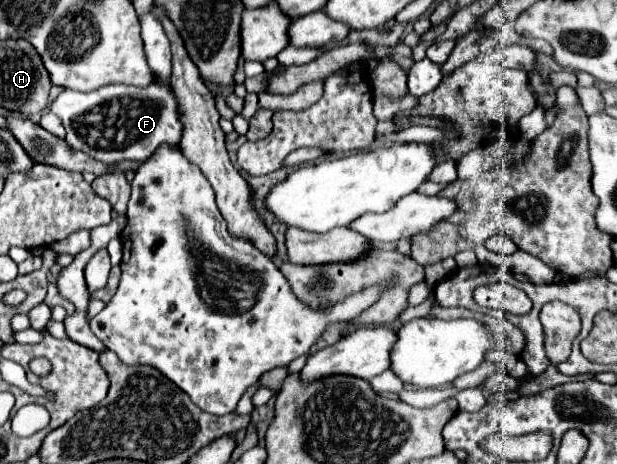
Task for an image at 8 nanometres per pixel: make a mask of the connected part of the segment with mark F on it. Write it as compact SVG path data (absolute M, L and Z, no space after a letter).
M107 84L93 92L63 90L51 104L67 130L67 144L105 164L121 160L147 160L157 146L179 146L183 124L171 86L151 84L147 88Z

